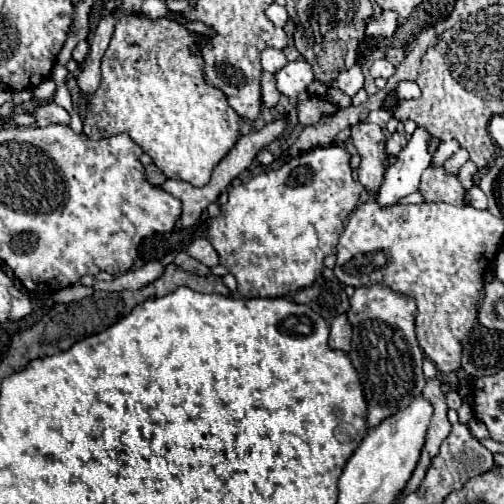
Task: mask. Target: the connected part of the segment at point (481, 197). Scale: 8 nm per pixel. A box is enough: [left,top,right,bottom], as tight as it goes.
[467,186,487,210]

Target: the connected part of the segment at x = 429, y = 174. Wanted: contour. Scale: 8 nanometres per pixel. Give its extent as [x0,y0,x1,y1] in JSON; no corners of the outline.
[419,166,465,206]

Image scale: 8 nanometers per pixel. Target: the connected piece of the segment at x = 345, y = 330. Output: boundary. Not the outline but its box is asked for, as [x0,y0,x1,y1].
[329,314,351,352]

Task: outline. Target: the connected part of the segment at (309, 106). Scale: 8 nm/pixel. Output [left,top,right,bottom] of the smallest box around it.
[297,96,337,126]

